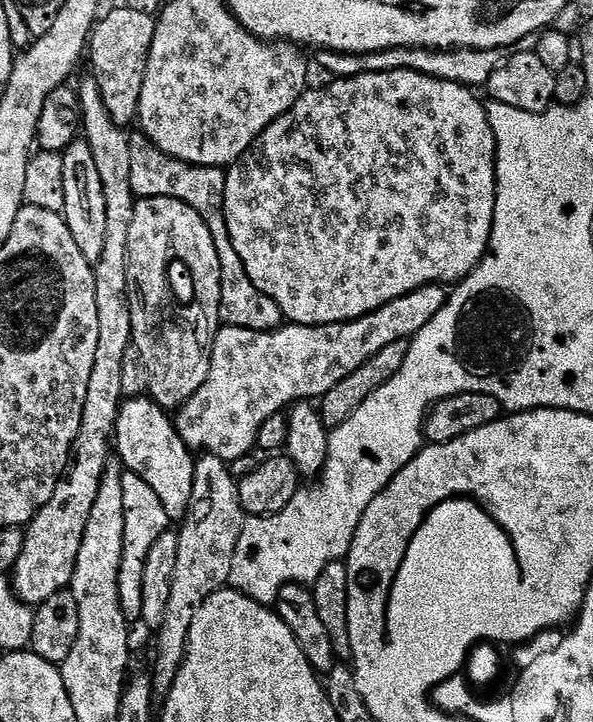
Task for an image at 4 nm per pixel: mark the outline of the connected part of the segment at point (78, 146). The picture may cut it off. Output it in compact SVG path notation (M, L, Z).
M77 138L62 155L65 182L65 206L62 215L68 223L70 234L74 234L74 242L78 242L78 250L82 250L82 258L95 266L102 258L102 250L106 246L106 194L102 194L102 177L98 174L94 154L90 154L90 146L83 138Z

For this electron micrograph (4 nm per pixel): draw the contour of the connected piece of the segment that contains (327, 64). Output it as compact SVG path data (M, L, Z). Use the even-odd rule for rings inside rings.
M392 48L389 52L370 52L367 54L343 54L325 49L315 51L317 64L331 77L343 78L357 76L363 72L389 72L390 70L414 70L432 78L467 84L469 86L487 85L489 78L508 59L507 48L491 48L483 52L473 48L454 48L451 50L429 50L427 48Z

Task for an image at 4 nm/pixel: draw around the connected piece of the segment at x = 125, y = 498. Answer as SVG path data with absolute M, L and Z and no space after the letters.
M125 471L122 482L122 506L126 514L126 530L122 546L122 566L118 574L118 594L122 602L122 614L135 622L142 614L142 574L146 571L146 554L154 547L154 542L169 531L170 521L166 514L166 506L162 506L162 498L146 486L146 482L138 474Z

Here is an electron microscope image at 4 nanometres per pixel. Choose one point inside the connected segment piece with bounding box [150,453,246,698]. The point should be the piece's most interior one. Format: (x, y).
(208, 538)

